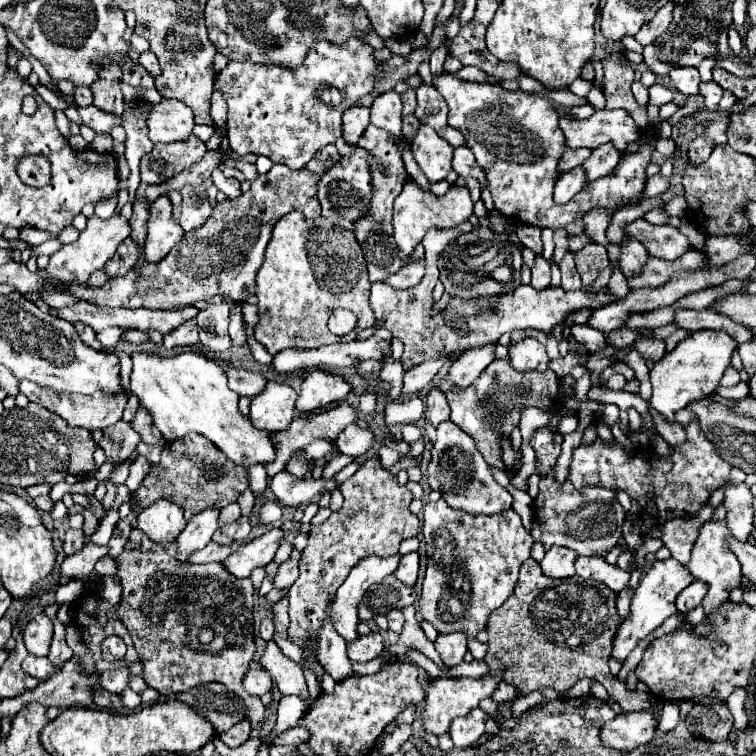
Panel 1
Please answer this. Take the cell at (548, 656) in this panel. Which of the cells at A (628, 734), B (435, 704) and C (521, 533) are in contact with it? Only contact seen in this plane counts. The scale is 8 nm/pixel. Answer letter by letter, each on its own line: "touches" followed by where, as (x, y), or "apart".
A: touches (640, 709)
B: touches (498, 671)
C: touches (510, 595)

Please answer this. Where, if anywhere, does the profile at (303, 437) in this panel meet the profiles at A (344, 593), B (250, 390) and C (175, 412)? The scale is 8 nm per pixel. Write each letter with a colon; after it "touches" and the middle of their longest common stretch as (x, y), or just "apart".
A: apart
B: apart
C: touches (274, 449)

